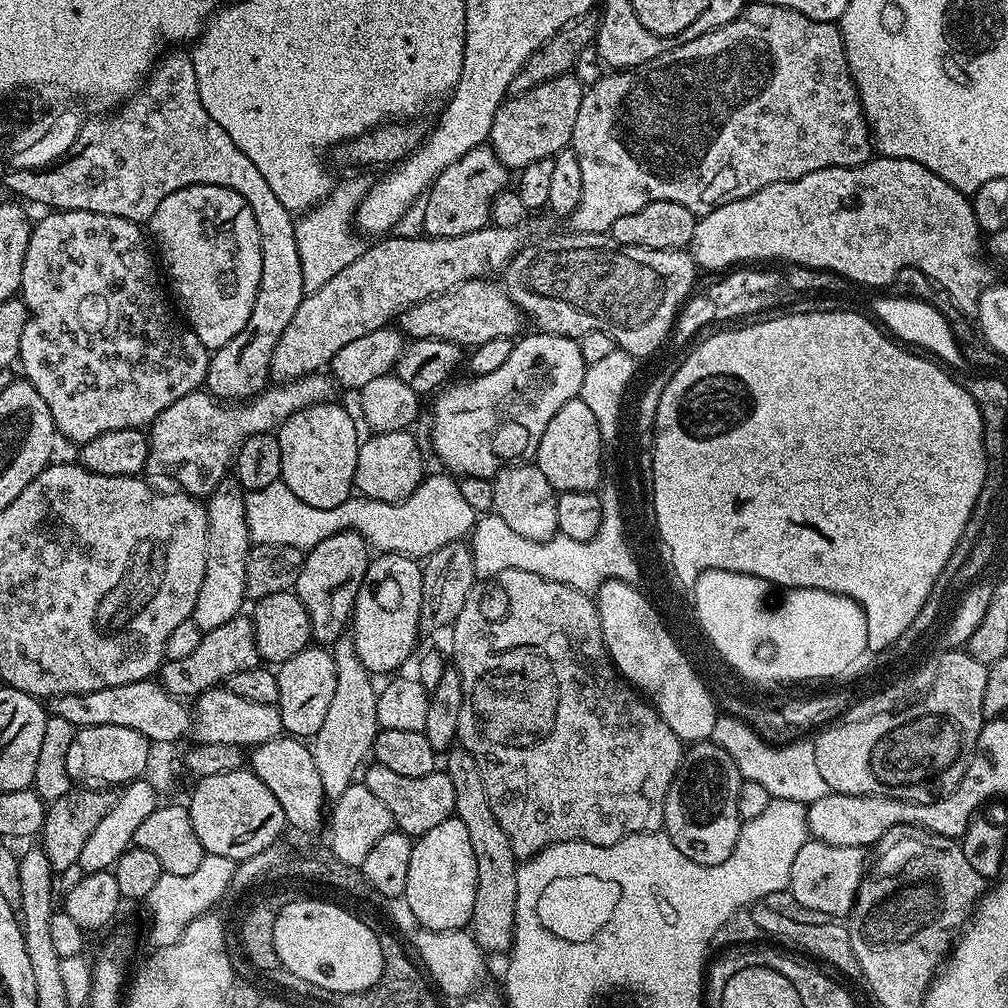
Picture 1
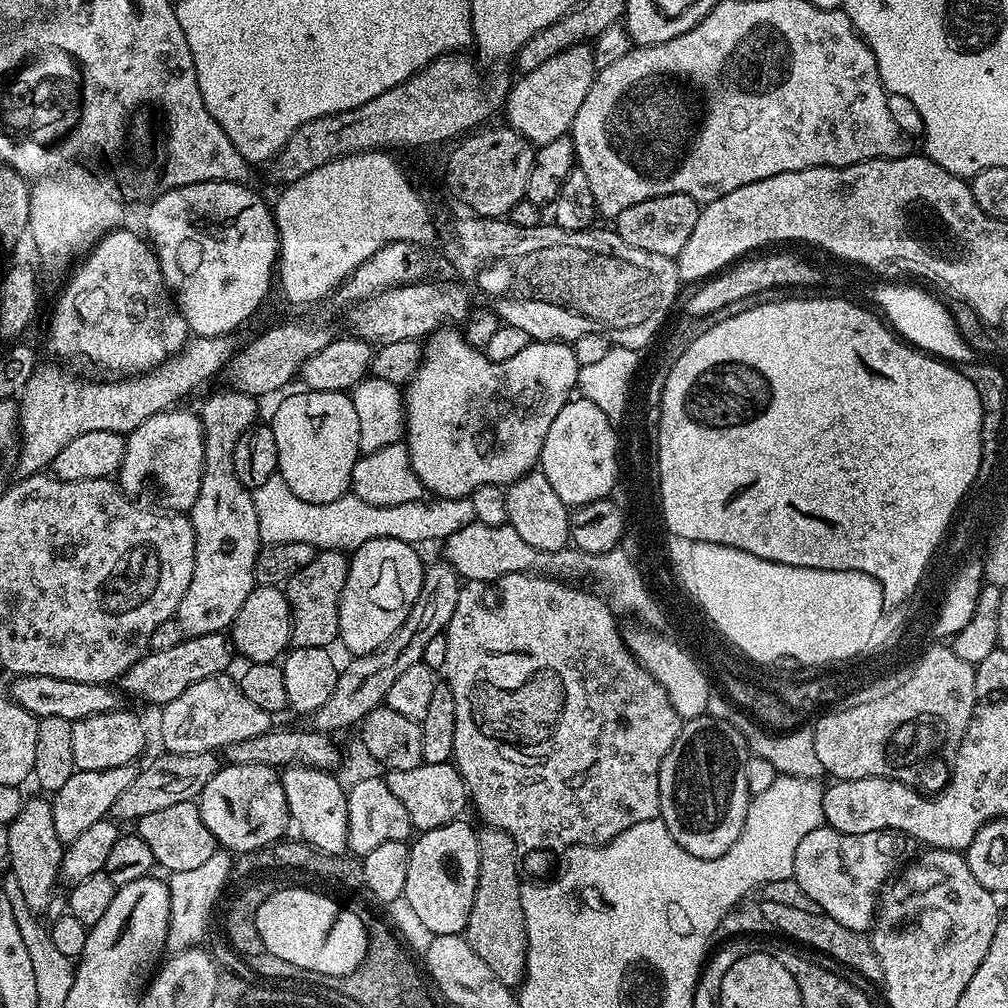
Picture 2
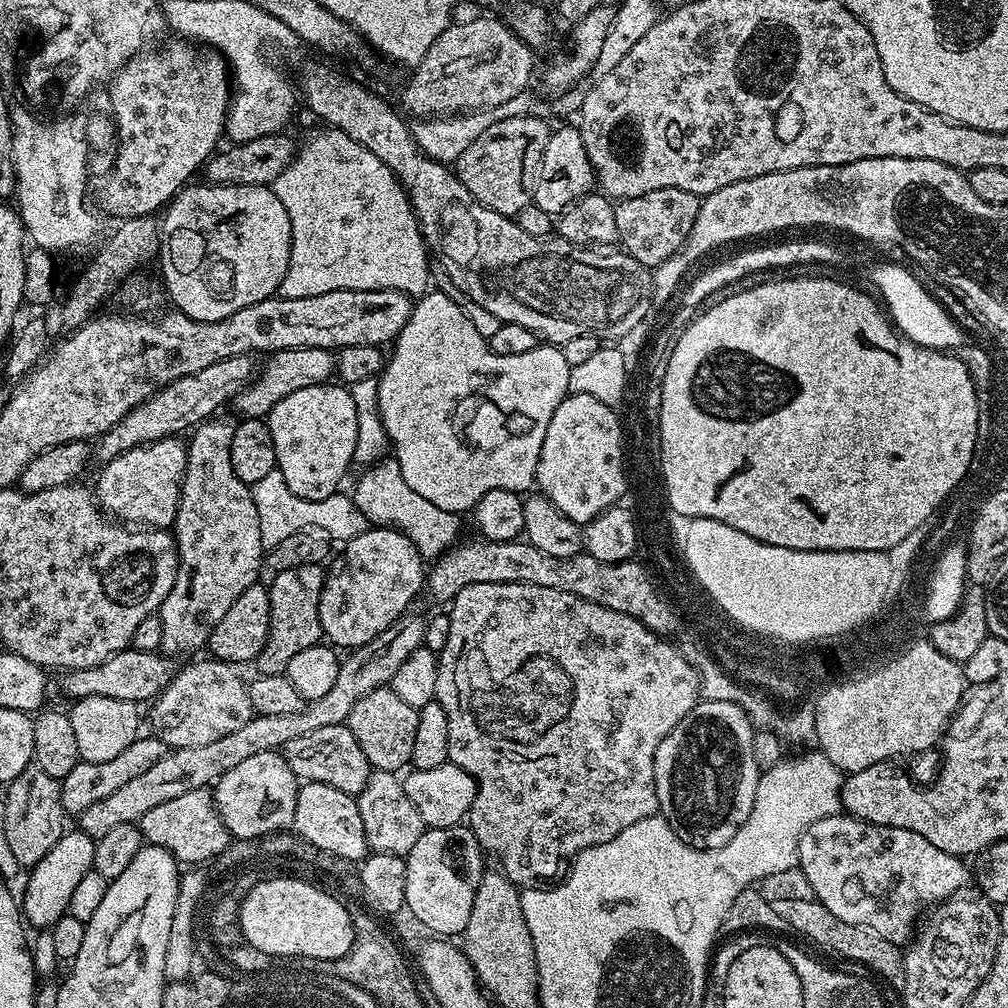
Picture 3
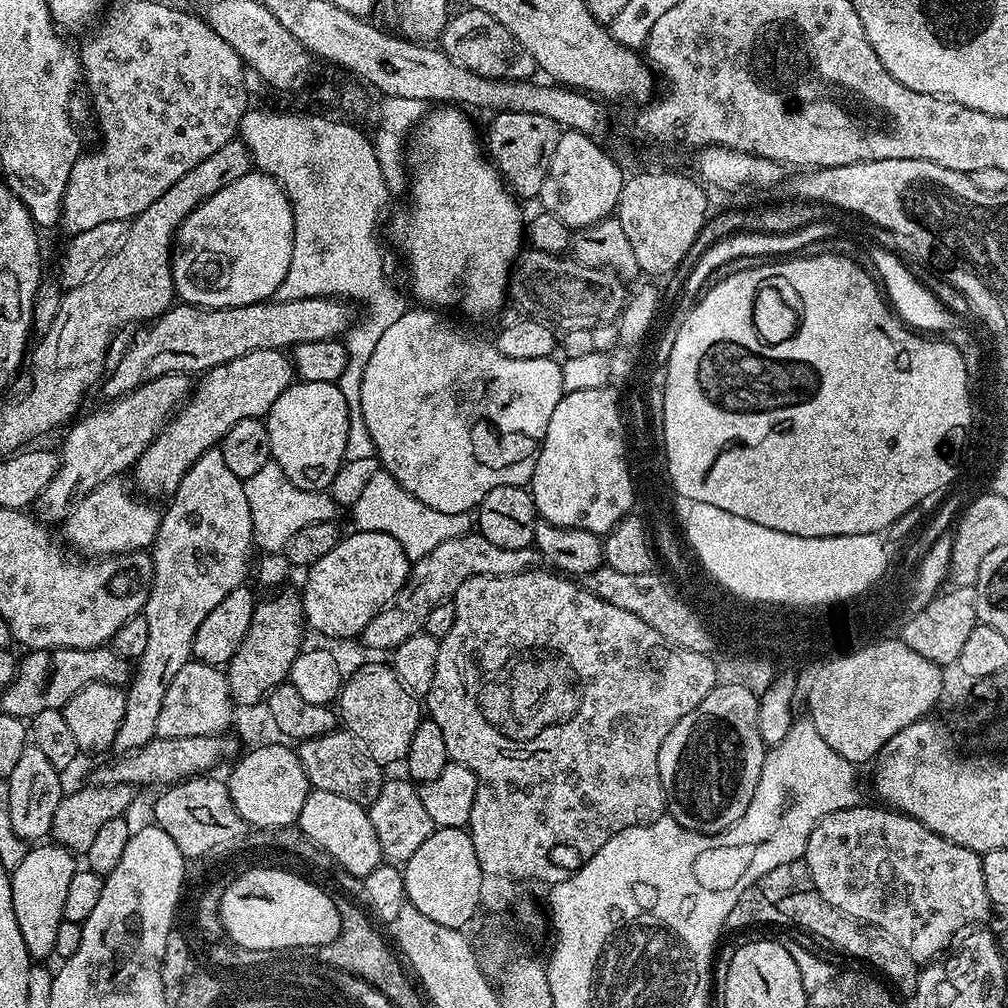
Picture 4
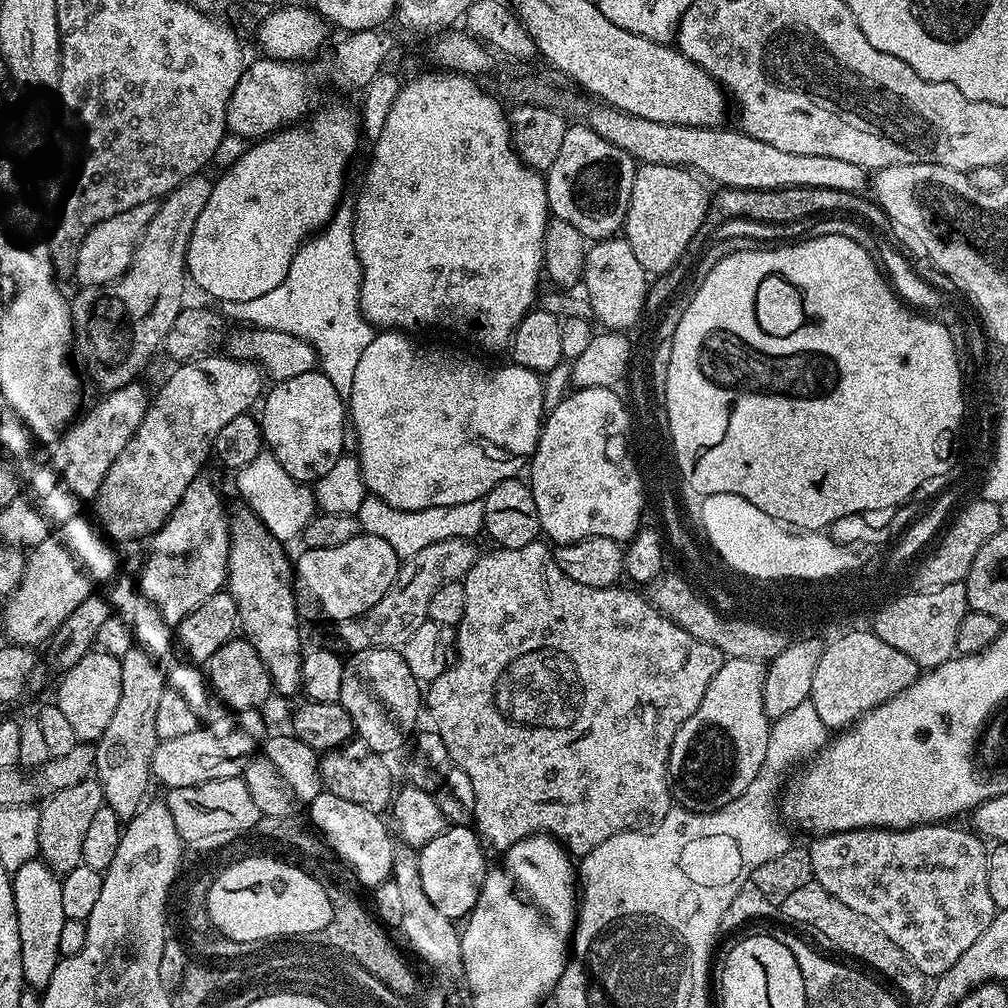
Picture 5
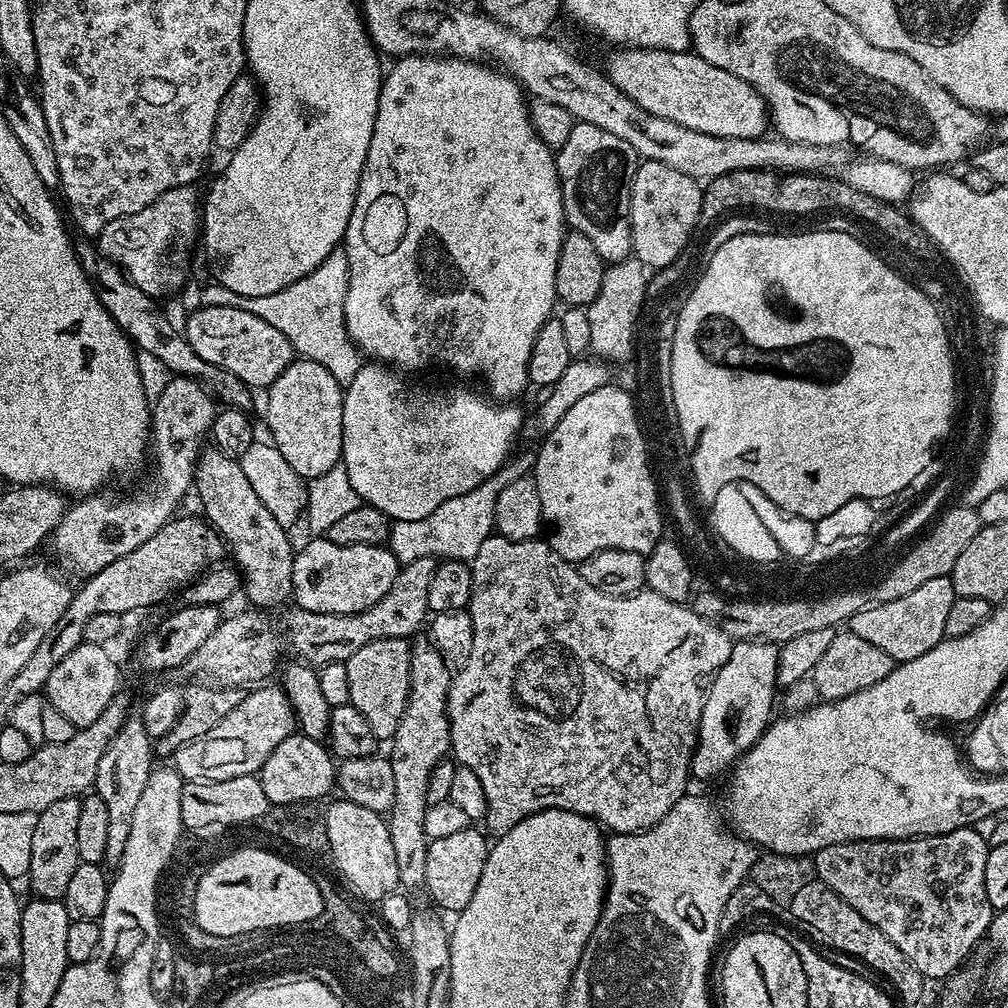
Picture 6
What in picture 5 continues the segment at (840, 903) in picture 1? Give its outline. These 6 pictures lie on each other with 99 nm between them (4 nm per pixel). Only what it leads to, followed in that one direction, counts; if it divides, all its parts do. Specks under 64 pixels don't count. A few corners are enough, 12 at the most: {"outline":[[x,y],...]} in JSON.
{"outline":[[941,822],[807,845],[813,881],[929,978],[998,911],[989,845]]}

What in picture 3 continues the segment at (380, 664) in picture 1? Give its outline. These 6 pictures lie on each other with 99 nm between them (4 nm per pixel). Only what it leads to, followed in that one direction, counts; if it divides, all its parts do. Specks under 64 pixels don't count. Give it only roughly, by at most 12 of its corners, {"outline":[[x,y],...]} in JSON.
{"outline":[[372,526],[331,561],[323,639],[378,638],[426,584],[414,542]]}

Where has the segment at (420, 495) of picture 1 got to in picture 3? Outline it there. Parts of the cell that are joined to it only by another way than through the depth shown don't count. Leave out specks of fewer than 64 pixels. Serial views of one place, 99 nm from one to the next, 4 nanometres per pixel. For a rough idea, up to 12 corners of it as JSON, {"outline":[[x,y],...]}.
{"outline":[[279,468],[251,485],[265,550],[318,526],[336,542],[370,527],[351,495],[298,498]]}

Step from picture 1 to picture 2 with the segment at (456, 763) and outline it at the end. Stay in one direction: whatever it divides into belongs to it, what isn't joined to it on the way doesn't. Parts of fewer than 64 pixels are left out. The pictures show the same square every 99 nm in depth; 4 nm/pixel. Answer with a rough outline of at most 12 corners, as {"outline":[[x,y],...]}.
{"outline":[[510,834],[478,835],[462,935],[507,988],[528,953],[522,860]]}

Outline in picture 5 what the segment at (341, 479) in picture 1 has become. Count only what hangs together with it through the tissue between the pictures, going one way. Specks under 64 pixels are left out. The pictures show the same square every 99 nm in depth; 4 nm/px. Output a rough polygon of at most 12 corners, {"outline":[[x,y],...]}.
{"outline":[[319,370],[263,397],[267,451],[311,485],[345,455],[346,400]]}

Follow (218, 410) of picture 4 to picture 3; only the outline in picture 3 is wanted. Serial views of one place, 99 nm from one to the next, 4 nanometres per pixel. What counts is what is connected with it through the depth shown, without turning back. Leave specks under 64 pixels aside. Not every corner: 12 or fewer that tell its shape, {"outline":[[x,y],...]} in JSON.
{"outline":[[326,348],[271,353],[264,373],[234,405],[264,418],[286,394],[327,384],[336,356]]}

